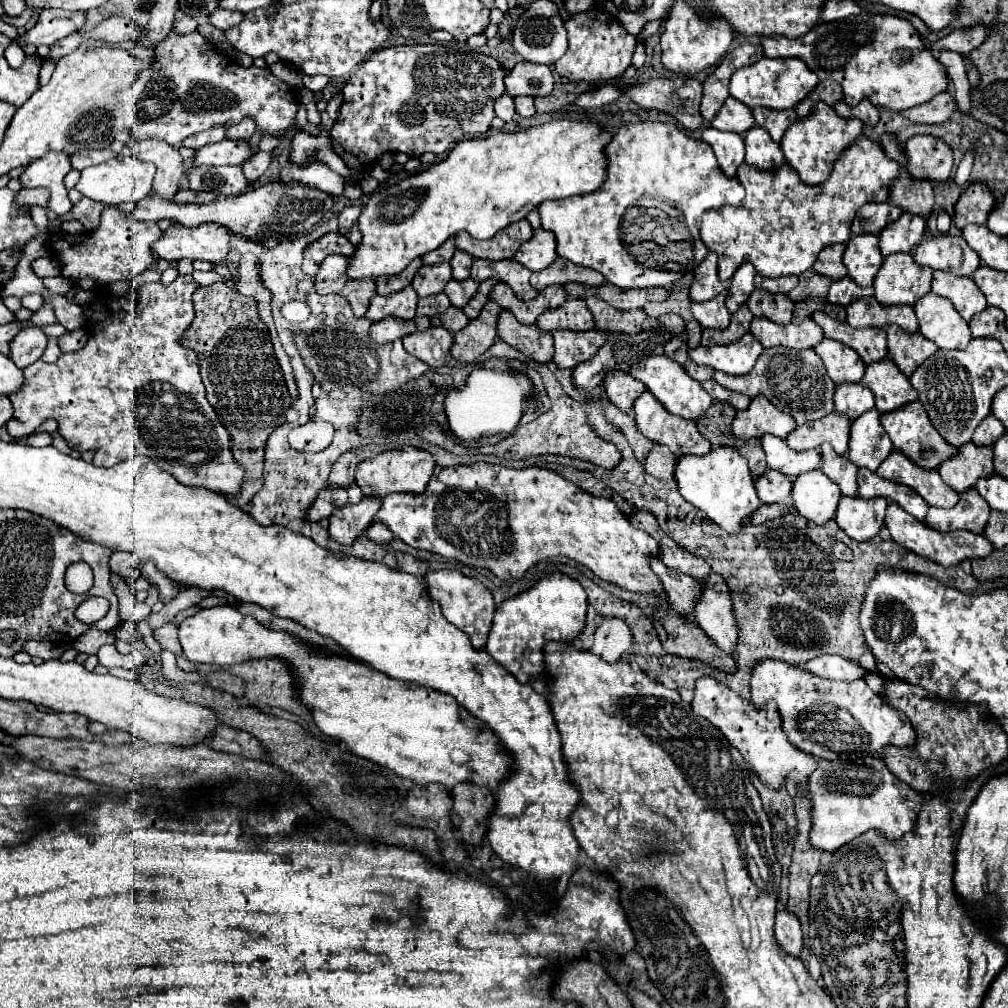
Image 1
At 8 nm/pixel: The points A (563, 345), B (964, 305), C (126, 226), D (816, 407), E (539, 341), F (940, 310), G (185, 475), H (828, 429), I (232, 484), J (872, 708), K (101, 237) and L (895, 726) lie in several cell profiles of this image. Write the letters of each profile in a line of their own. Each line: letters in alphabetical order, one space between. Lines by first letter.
A
B
C K
D
E
F
G I
H
J L

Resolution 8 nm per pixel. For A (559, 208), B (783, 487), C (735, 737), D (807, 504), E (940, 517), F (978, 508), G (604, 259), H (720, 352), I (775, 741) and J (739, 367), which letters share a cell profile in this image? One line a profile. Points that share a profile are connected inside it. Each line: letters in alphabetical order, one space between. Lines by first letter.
A G
B
C I
D
E F
H J

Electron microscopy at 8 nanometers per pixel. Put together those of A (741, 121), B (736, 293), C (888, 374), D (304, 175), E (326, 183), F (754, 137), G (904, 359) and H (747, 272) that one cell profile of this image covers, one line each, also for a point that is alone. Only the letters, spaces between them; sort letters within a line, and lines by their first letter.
A
B H
C
D E
F
G

